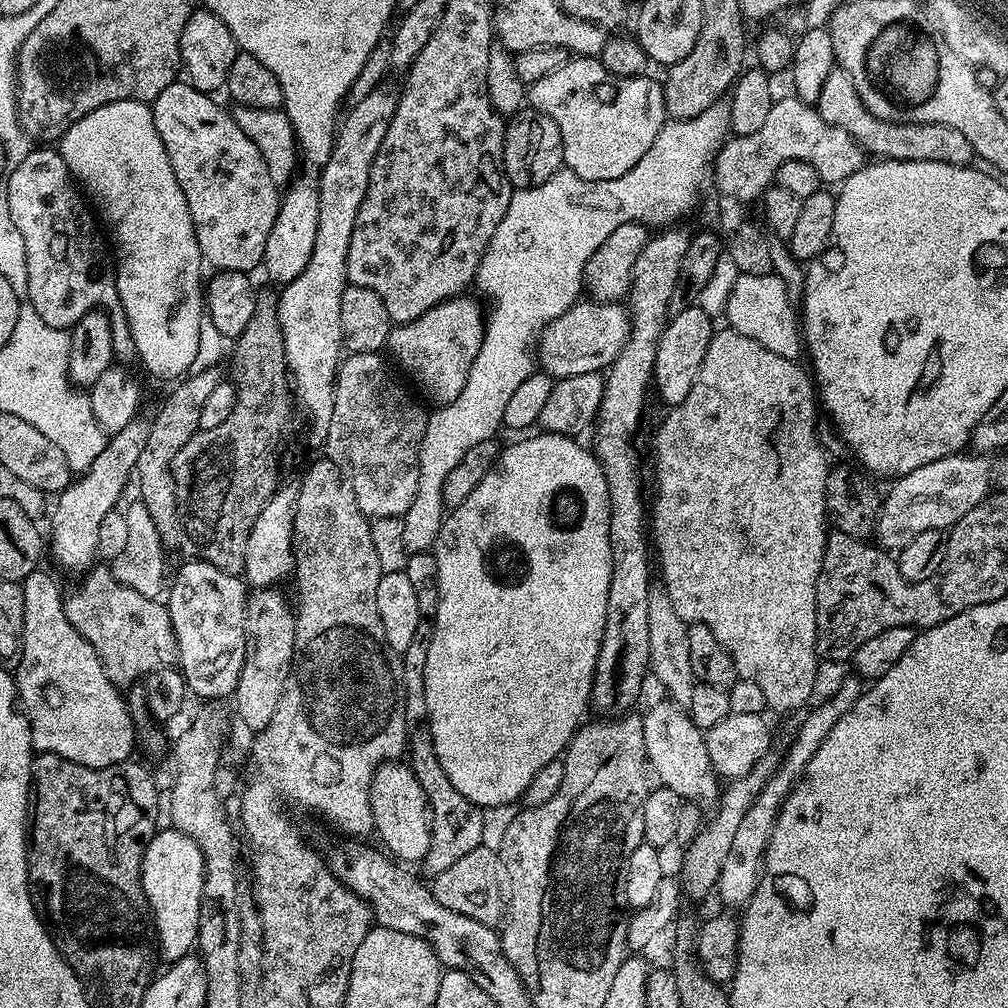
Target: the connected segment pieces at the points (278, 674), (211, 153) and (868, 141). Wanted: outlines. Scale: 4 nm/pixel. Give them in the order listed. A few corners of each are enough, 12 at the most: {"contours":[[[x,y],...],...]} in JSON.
{"contours":[[[253,591],[234,693],[251,730],[274,718],[294,668],[296,612]],[[209,93],[151,101],[203,263],[261,267],[282,192]],[[837,66],[818,111],[865,153],[968,166],[974,153],[941,124],[879,120]]]}

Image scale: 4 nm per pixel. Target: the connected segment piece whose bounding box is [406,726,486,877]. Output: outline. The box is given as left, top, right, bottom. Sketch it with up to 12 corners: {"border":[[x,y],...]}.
{"border":[[427,727],[406,752],[428,799],[434,877],[485,843],[486,812],[438,762]]}

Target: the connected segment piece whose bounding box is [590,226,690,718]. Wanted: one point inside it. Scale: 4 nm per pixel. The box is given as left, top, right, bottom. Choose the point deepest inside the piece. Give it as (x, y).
(623, 659)

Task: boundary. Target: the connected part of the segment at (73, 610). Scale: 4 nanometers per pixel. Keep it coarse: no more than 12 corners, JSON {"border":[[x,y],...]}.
{"border":[[111,567],[83,573],[66,618],[124,690],[177,663],[159,599]]}

